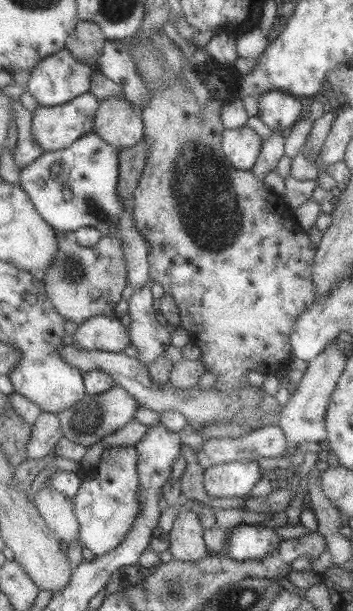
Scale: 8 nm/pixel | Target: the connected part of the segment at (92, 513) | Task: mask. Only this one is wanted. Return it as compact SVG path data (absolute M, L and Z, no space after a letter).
M135 445L106 447L100 462L93 469L92 478L81 481L78 492L73 496L72 502L74 514L78 519L79 540L83 546L89 548L95 555L102 556L124 542L126 535L132 530L134 521L139 513L141 489L140 478L138 478L138 454Z

